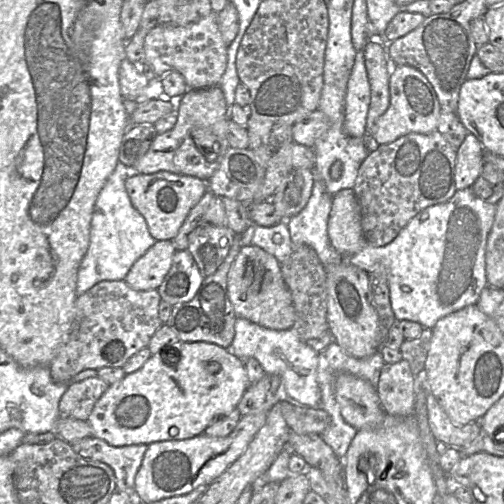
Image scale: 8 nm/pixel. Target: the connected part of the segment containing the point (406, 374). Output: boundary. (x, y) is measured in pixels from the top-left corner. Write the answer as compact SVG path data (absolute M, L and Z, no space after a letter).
M406 360L384 363L379 376L377 394L386 414L399 417L414 416L415 379L416 376L411 372Z

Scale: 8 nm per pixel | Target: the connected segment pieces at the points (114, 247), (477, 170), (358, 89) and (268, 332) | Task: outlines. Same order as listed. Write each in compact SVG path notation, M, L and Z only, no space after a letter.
M119 161L96 199L90 223L89 246L77 273L77 296L101 281L124 280L134 262L156 242L149 233L145 219L133 207L125 189L126 179L135 174L138 173L133 168L127 168Z
M467 134L457 150L455 166L456 190L471 187L482 172L484 153L480 141L473 135Z
M364 50L356 52L355 63L347 84L344 101L344 129L350 137L363 137L370 104Z
M236 318L234 330L233 341L226 350L242 360L250 357L257 359L269 377L279 375L283 395L287 399L310 408L321 408L321 392L317 382L319 352L301 341L294 329L272 330L247 319Z

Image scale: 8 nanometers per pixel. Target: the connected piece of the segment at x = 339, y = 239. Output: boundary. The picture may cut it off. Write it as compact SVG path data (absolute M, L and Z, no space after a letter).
M343 189L333 196L328 237L332 247L343 257L357 254L368 244L361 226L361 209L353 189Z

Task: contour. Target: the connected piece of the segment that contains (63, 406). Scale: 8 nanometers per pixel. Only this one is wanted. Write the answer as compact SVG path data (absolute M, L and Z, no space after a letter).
M99 377L70 383L59 402L59 417L88 421L95 404L109 386Z

